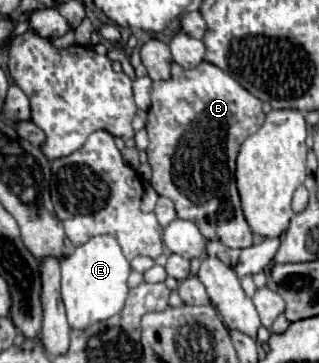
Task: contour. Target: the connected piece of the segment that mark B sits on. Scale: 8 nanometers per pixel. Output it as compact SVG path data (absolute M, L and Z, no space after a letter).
M202 61L194 69L184 69L172 63L172 77L166 81L152 83L152 105L148 109L146 131L150 145L146 149L148 163L152 167L152 187L158 195L168 197L176 205L180 219L194 221L206 239L218 239L226 247L248 247L252 245L252 231L242 215L240 197L236 191L236 155L242 141L256 133L264 123L262 101L248 93L238 81L212 63Z

